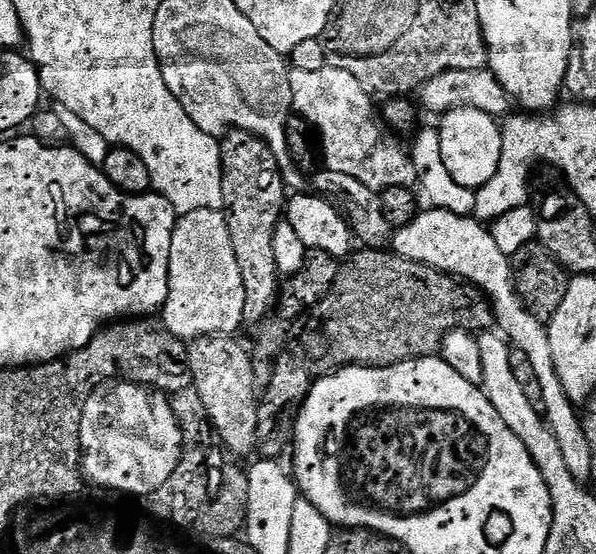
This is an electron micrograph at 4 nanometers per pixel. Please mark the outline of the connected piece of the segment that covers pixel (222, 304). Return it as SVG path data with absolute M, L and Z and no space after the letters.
M201 209L200 211L188 211L181 214L175 220L174 234L172 235L172 255L170 256L170 278L168 279L168 299L160 310L160 320L166 326L168 332L176 335L183 343L197 341L200 337L221 337L223 335L237 334L238 328L243 328L244 322L244 279L240 279L240 263L236 263L236 251L232 247L232 235L228 231L226 214L222 209Z

